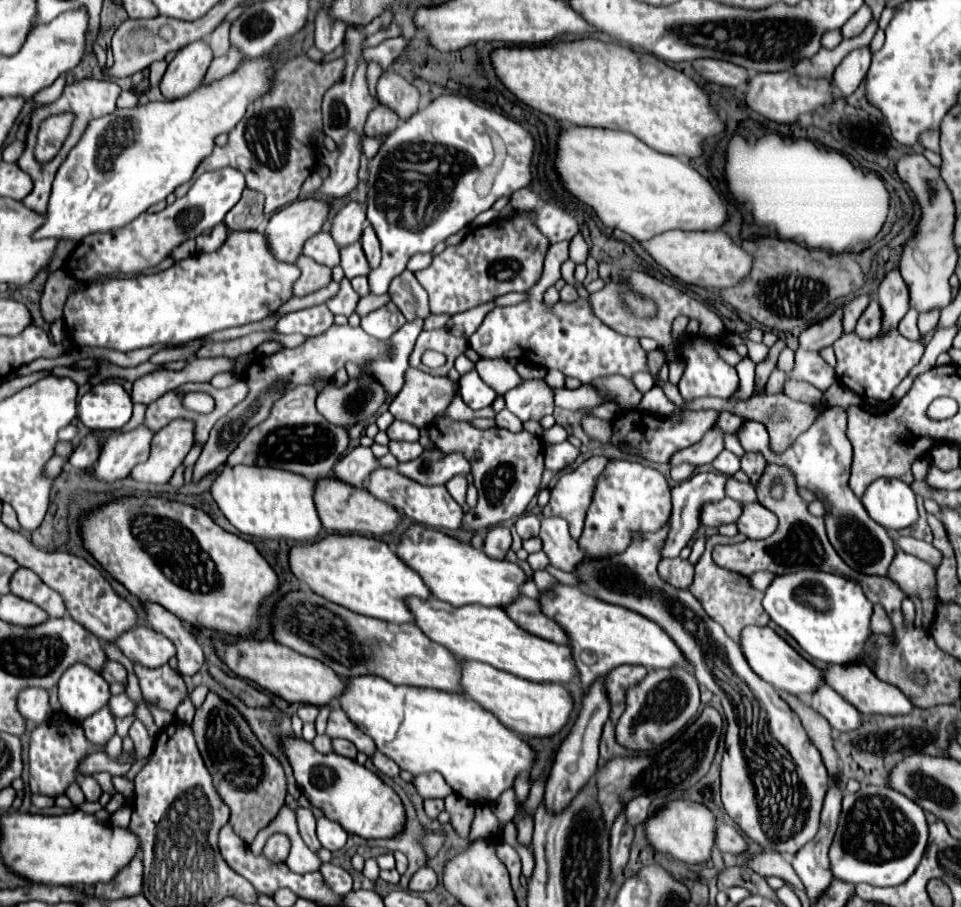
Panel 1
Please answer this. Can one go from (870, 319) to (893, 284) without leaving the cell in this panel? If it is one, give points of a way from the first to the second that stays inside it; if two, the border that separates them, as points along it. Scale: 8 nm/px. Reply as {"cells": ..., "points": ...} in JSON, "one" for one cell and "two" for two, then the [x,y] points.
{"cells":"two","points":[[874,297],[879,301],[882,312],[881,331],[879,332],[878,337]]}

